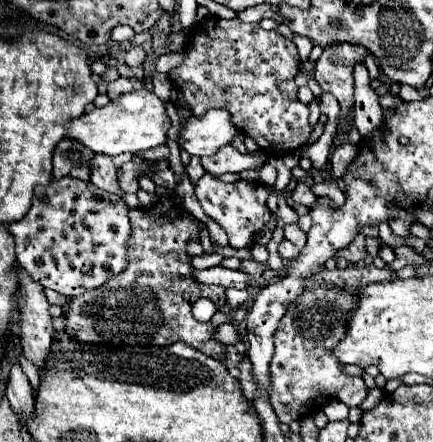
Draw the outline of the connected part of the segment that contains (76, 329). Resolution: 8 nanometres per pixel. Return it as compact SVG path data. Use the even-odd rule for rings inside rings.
M161 198L159 204L151 208L135 208L129 210L131 220L131 238L127 242L127 268L117 276L105 282L105 286L97 290L87 290L85 294L71 298L67 306L67 334L81 340L81 342L117 342L117 344L175 344L185 342L195 350L221 358L225 356L223 344L211 340L215 334L213 324L197 322L191 314L191 306L199 298L209 298L215 304L225 304L225 290L221 286L201 286L189 278L189 270L193 268L187 254L187 242L199 238L197 220L185 212L175 198Z

